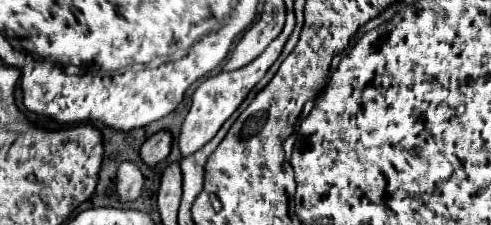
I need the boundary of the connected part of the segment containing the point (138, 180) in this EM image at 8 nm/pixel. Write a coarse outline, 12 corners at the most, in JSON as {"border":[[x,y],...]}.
{"border":[[121,162],[117,194],[123,202],[135,200],[143,188],[139,164]]}

